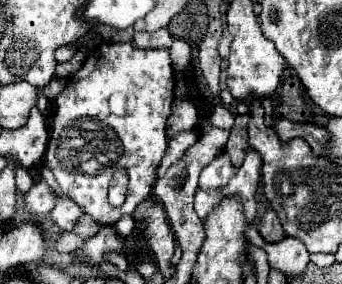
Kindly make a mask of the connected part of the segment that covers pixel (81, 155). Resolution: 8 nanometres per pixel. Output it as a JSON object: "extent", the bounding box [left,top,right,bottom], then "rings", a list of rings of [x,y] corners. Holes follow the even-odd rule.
{"extent":[45,42,175,226],"rings":[[[121,42],[121,44],[101,44],[99,48],[95,48],[87,62],[83,64],[83,68],[79,72],[75,72],[71,78],[69,78],[69,84],[65,86],[65,90],[57,96],[57,114],[53,118],[53,132],[51,132],[51,138],[49,138],[49,144],[47,144],[47,152],[45,152],[45,164],[51,168],[51,172],[55,174],[61,190],[65,194],[69,194],[71,200],[75,200],[81,208],[85,208],[85,214],[89,214],[93,220],[101,222],[101,224],[109,224],[113,226],[119,216],[123,214],[133,214],[133,210],[137,208],[137,204],[141,204],[147,196],[149,196],[149,188],[153,188],[153,180],[157,178],[157,166],[161,164],[161,158],[165,156],[165,150],[167,150],[167,134],[165,134],[165,128],[167,128],[167,118],[169,118],[169,112],[171,112],[171,104],[173,104],[173,86],[175,86],[175,72],[173,72],[173,66],[171,66],[171,60],[169,60],[169,50],[165,48],[155,48],[155,50],[145,50],[145,48],[135,48],[133,44],[129,42]],[[119,168],[125,168],[129,172],[129,188],[127,188],[127,198],[125,198],[125,204],[119,206],[119,208],[113,208],[109,202],[107,202],[107,186],[109,186],[109,180],[113,176],[115,170]]]}

